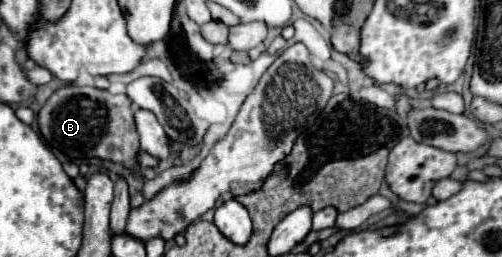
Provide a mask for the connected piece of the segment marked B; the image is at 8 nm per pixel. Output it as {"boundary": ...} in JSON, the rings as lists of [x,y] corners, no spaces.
{"boundary":[[[62,86],[58,88],[42,106],[36,116],[38,132],[42,140],[52,148],[64,152],[68,158],[108,158],[126,164],[136,176],[152,178],[156,172],[152,168],[142,168],[136,162],[138,134],[134,126],[132,102],[126,94],[110,94],[94,86]]]}

